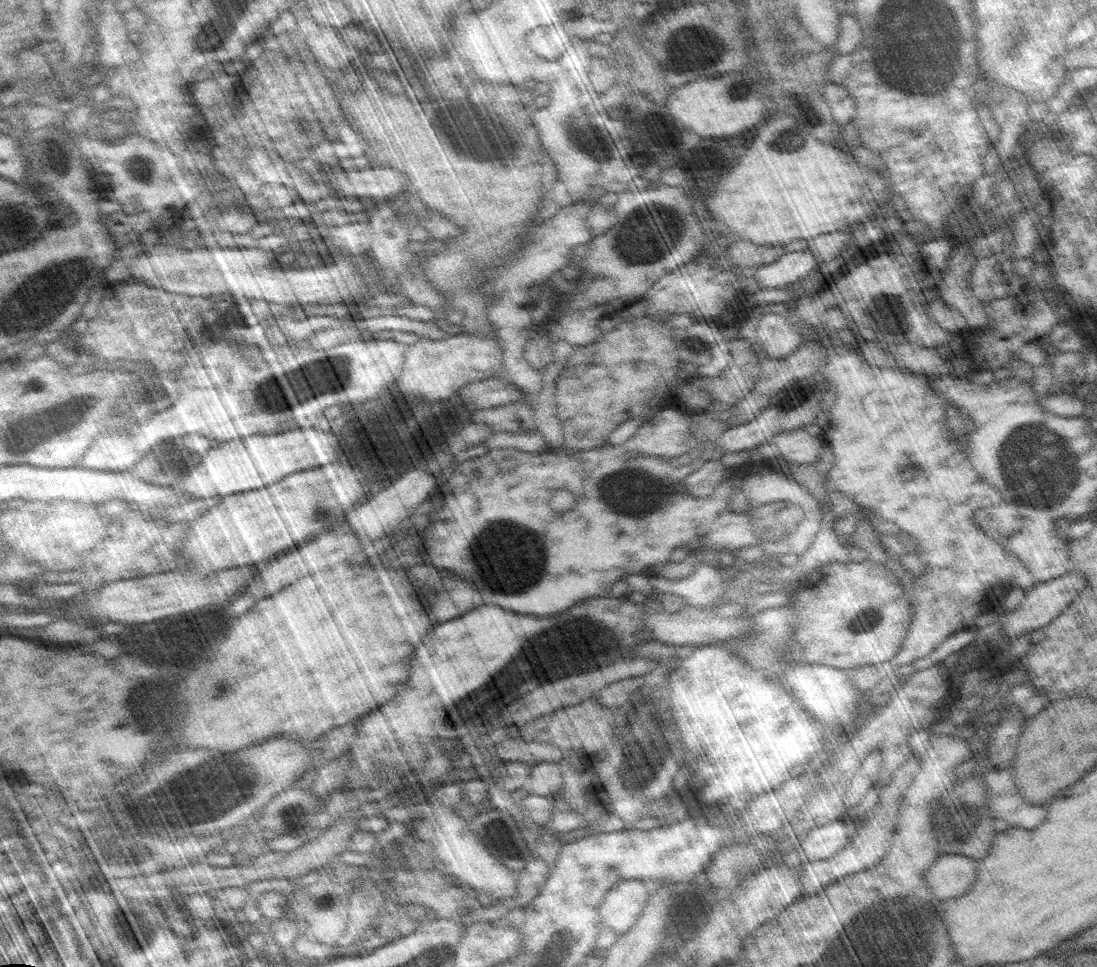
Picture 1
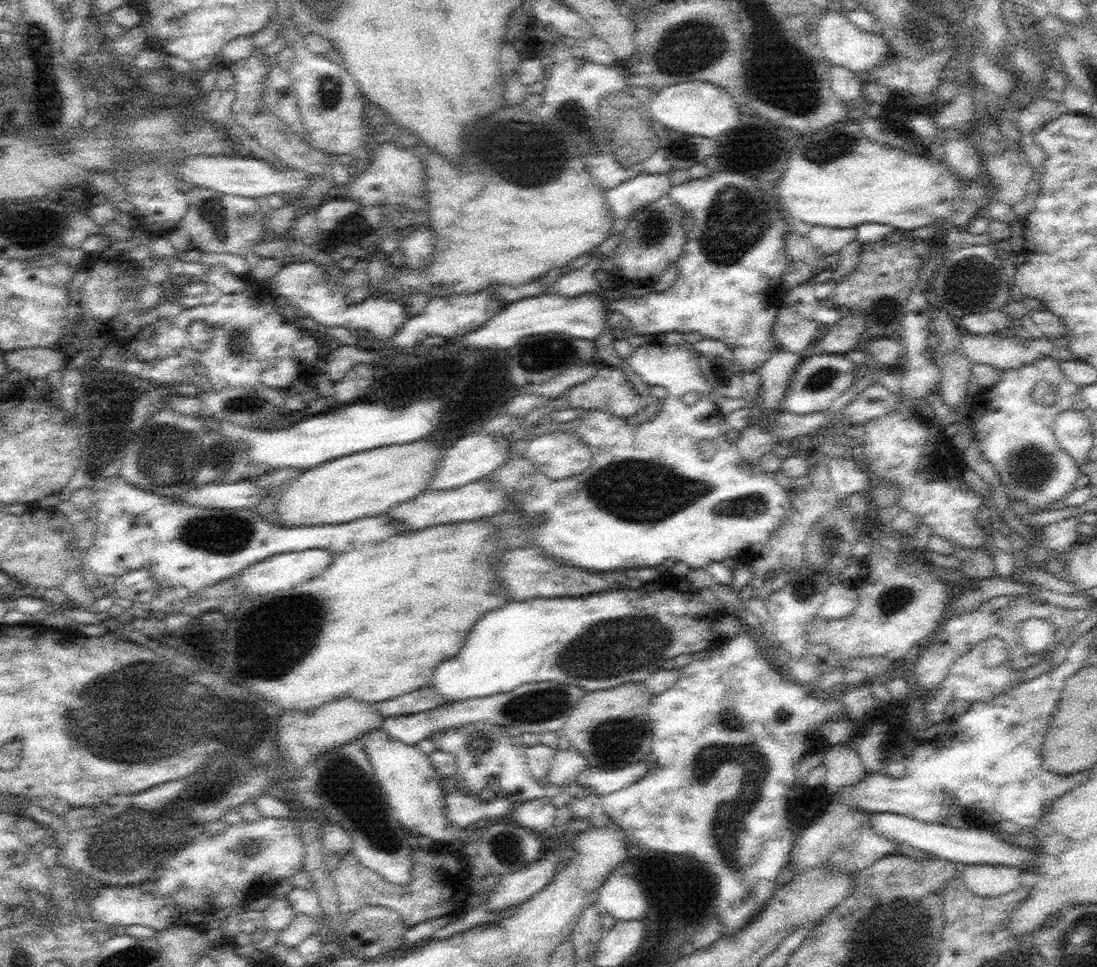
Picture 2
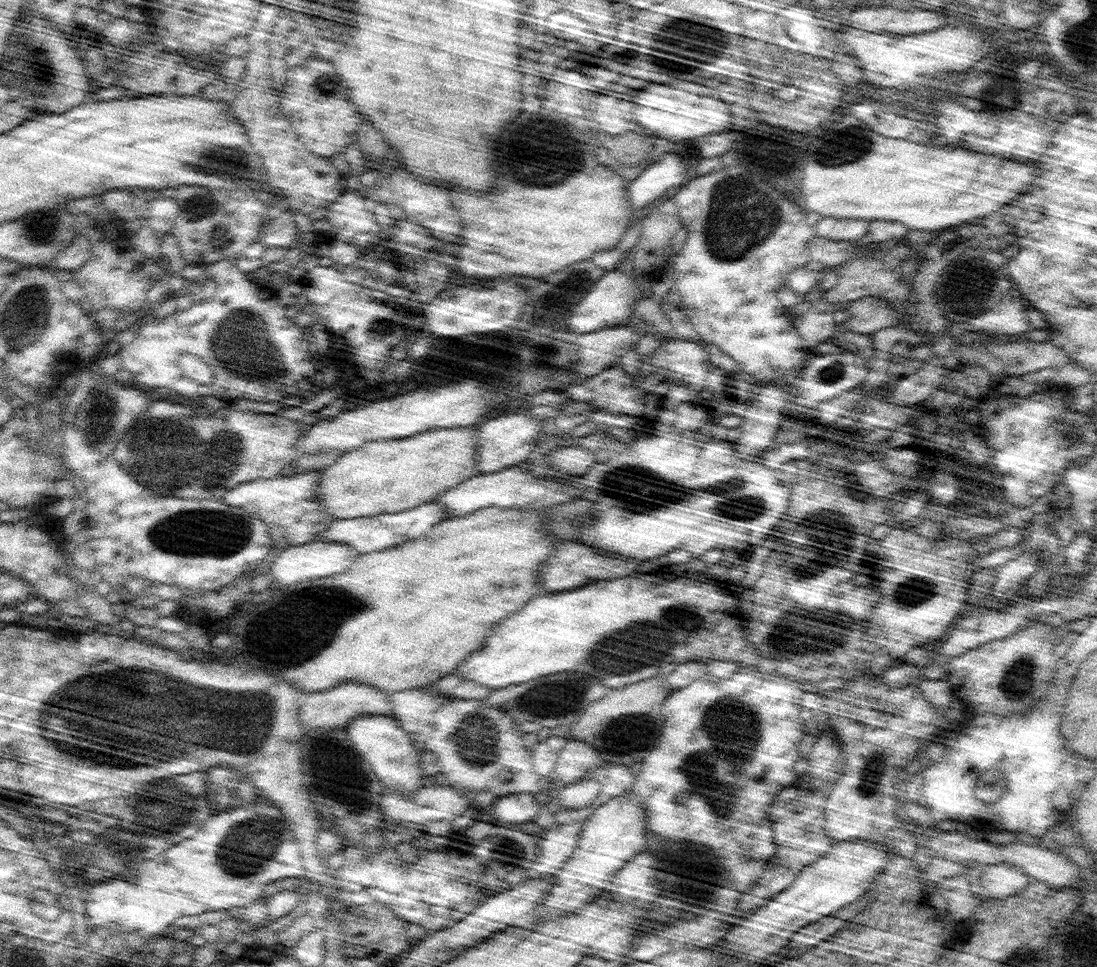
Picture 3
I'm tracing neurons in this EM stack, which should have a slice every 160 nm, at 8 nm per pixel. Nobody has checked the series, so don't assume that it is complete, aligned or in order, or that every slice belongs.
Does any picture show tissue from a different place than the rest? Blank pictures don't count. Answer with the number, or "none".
none

